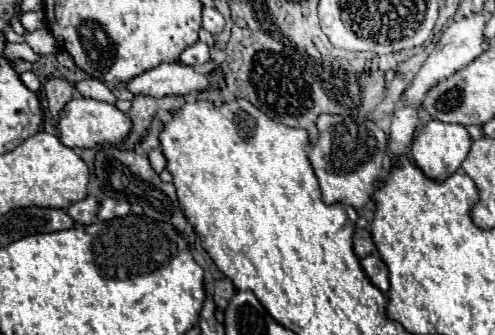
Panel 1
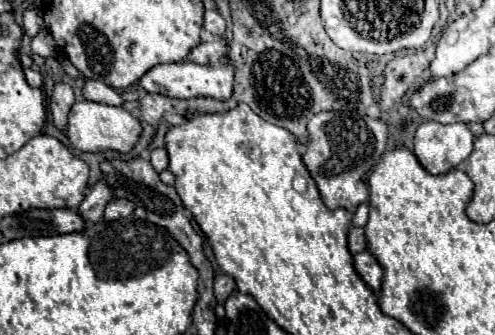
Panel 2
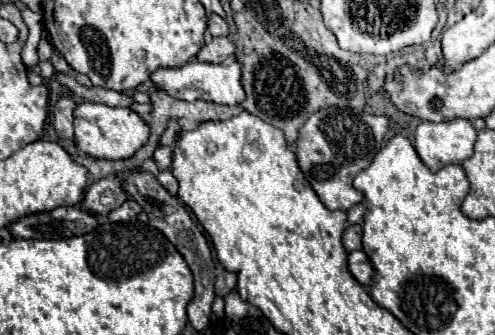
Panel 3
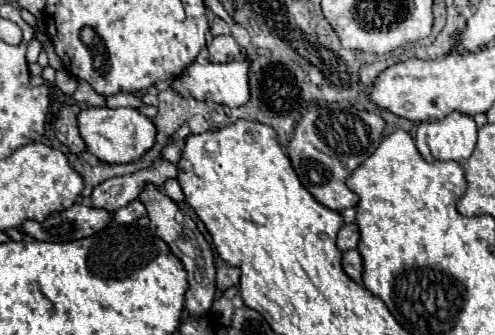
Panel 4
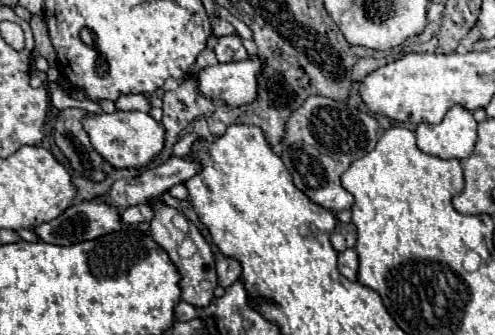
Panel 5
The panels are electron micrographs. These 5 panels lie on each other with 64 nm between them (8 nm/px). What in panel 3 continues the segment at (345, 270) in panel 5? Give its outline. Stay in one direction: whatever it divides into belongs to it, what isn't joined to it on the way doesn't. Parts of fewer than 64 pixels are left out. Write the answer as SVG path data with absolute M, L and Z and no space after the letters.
M362 250L348 254L348 270L364 288L368 288L368 284L372 284L372 266L368 264L368 258L364 256Z

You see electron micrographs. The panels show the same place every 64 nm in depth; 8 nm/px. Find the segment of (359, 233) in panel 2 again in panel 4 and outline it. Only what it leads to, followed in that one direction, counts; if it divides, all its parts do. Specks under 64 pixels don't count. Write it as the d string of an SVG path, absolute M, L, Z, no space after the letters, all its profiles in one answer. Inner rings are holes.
M344 224L338 232L338 240L336 240L336 246L340 252L346 252L346 250L352 250L358 246L358 240L360 240L360 234L358 234L358 226L354 224ZM354 228L356 228L356 234L354 234Z

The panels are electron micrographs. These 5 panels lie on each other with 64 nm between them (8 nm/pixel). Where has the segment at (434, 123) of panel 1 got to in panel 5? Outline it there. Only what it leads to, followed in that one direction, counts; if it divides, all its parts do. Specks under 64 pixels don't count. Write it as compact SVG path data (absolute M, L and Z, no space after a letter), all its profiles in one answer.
M464 106L446 112L440 124L420 124L416 128L418 148L440 158L468 158L476 144L476 120Z

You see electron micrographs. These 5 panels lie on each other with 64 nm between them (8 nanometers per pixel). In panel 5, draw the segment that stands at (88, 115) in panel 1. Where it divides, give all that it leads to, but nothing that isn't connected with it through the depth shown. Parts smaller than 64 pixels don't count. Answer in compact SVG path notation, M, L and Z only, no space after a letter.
M114 112L114 114L92 114L84 118L84 130L90 136L96 152L114 168L144 168L160 156L164 148L164 128L146 112Z

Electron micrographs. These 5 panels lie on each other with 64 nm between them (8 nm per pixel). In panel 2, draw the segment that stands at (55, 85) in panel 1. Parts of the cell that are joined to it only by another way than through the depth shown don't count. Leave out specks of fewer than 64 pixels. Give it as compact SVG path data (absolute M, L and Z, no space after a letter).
M64 82L56 84L54 92L52 92L52 100L50 100L50 110L52 110L54 126L60 132L66 132L68 114L70 114L72 104L74 104L74 92L72 92L72 88L68 84L64 84Z

